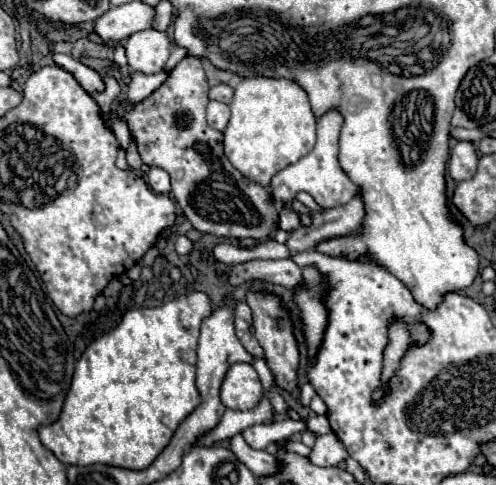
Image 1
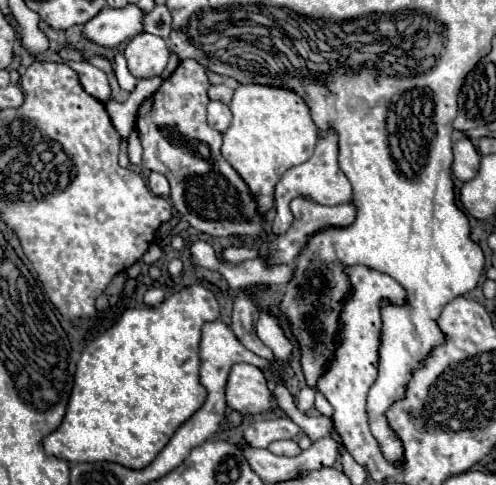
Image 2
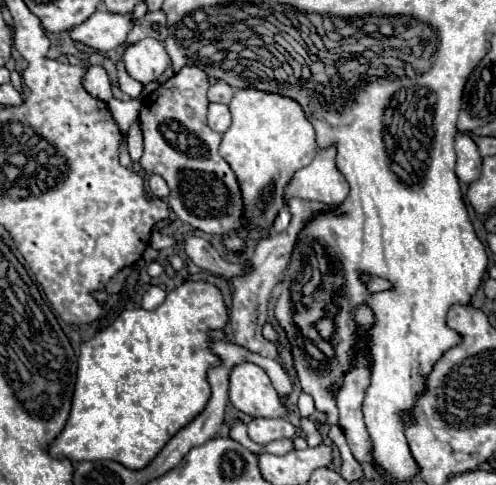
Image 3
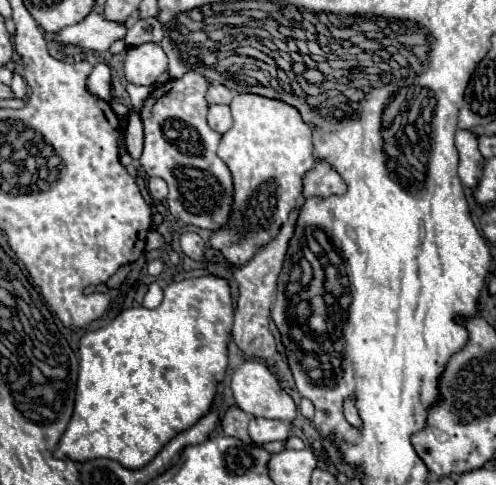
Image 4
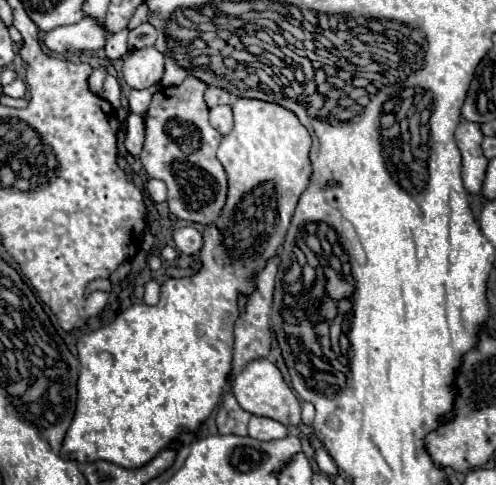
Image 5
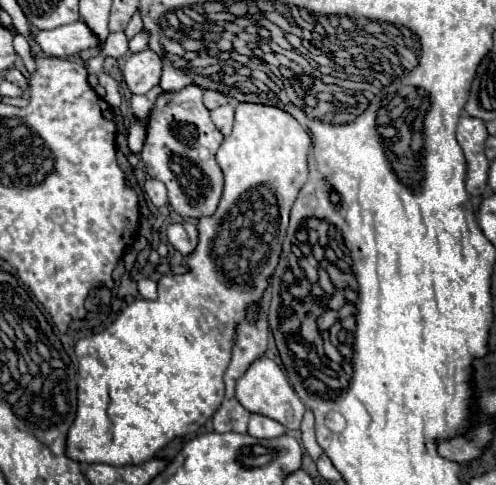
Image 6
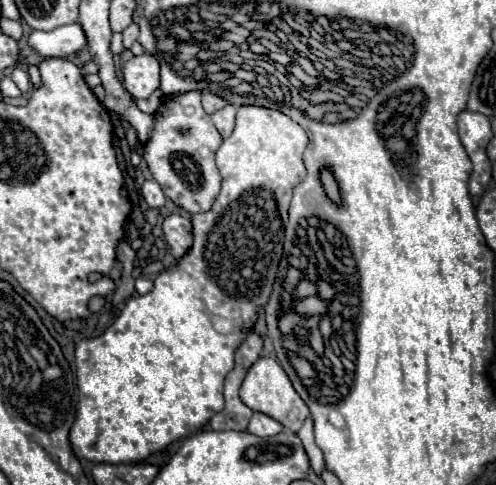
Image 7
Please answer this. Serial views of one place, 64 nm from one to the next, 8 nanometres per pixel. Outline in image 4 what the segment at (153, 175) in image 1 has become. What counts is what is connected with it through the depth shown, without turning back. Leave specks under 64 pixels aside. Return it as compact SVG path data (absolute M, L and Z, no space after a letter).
M150 178L148 180L148 190L150 190L150 194L156 202L164 202L166 196L168 196L168 186L162 178Z

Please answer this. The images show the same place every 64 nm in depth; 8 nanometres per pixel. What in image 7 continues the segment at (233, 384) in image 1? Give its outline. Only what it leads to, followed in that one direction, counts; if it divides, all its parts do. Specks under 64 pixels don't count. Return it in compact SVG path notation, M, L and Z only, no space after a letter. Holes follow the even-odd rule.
M260 358L256 360L256 364L252 364L252 368L248 370L242 386L240 386L240 400L252 410L252 412L262 412L274 420L278 420L282 426L286 426L292 432L298 432L304 418L310 414L308 406L304 404L304 400L296 394L296 390L292 388L292 382L288 380L286 372L282 370L282 366L274 360L274 358ZM296 408L296 420L290 418L290 412Z

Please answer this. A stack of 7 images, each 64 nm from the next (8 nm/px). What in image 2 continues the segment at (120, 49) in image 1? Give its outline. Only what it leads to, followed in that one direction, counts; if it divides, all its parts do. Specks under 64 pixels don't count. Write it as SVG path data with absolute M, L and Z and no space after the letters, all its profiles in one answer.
M118 52L118 54L116 54L114 64L116 64L116 70L114 70L114 72L116 72L116 78L118 78L120 88L124 88L124 90L132 92L132 90L134 90L134 86L136 86L136 78L128 72L128 66L126 66L126 60L124 60L124 54L122 54L122 52Z

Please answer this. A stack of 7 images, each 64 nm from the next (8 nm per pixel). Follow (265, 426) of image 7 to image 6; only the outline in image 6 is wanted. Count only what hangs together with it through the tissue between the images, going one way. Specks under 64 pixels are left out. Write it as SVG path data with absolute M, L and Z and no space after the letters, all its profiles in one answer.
M252 414L250 418L250 424L248 424L248 434L254 436L254 438L260 438L260 440L268 440L268 438L276 438L276 436L282 436L286 432L286 428L268 418L268 416L262 416L262 414Z

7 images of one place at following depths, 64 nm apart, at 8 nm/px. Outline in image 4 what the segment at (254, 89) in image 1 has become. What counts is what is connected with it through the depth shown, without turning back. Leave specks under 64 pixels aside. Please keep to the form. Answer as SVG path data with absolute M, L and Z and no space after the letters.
M236 94L230 108L234 116L234 126L222 136L218 156L226 162L234 178L234 210L226 226L212 234L210 244L212 248L218 248L230 264L242 266L254 256L258 246L270 242L278 234L290 210L302 202L302 174L314 166L314 154L312 128L302 120L300 112L294 106L258 94Z

